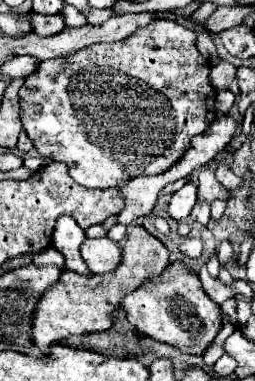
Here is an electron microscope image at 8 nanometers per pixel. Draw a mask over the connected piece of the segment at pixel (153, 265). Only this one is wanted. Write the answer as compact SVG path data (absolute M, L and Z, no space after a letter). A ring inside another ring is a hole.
M141 224L133 226L123 246L123 262L119 262L119 266L113 272L83 276L63 270L59 282L55 282L55 286L49 286L49 290L41 294L39 304L33 310L31 342L43 354L47 354L53 342L61 342L71 334L101 332L111 328L111 312L121 304L121 298L139 288L151 276L161 274L167 262L169 262L169 250L165 248L165 244L159 238L151 236Z

